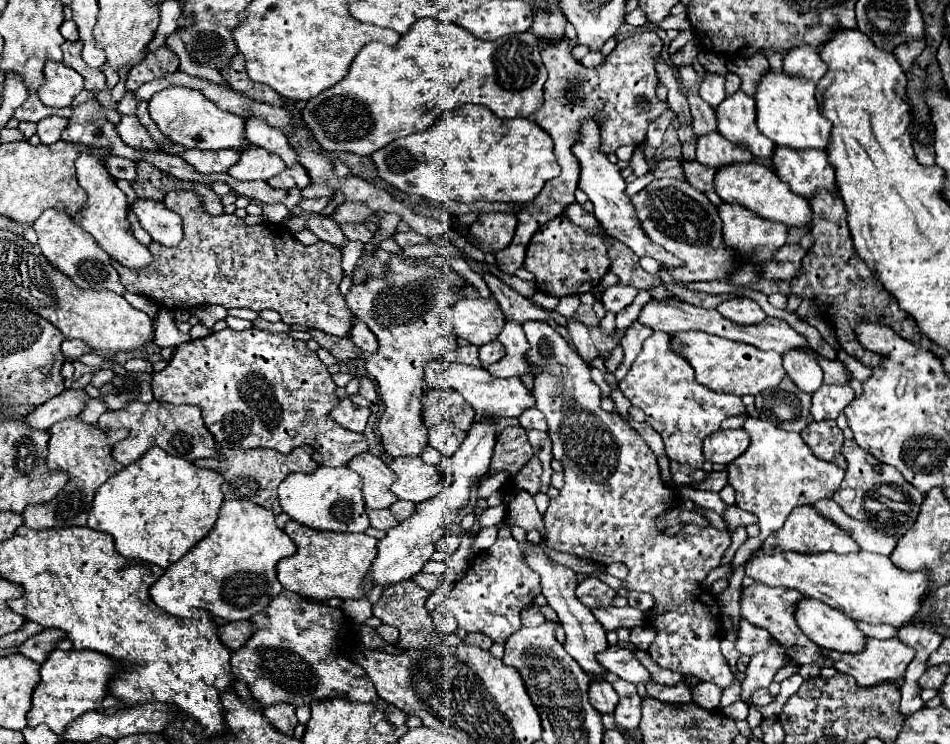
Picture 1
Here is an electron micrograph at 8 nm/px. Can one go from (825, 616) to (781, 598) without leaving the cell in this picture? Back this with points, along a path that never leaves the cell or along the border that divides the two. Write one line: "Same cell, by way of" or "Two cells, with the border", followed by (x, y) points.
Two cells, with the border (805, 598), (798, 603), (795, 618), (800, 629), (821, 648)

